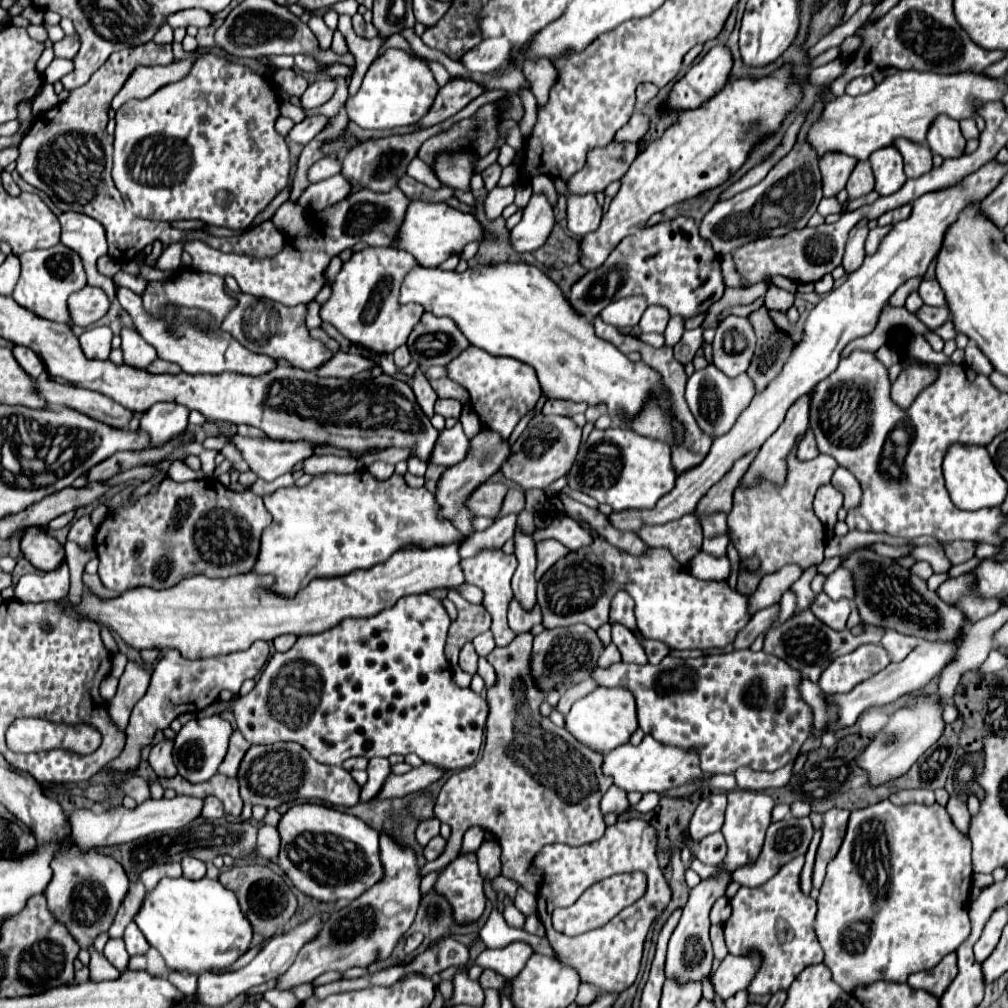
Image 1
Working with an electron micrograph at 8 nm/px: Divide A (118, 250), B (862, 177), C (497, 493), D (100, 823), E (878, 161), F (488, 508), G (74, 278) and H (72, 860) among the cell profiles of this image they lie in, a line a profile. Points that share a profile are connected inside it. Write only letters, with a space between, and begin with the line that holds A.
A
B
C F
D
E
G
H

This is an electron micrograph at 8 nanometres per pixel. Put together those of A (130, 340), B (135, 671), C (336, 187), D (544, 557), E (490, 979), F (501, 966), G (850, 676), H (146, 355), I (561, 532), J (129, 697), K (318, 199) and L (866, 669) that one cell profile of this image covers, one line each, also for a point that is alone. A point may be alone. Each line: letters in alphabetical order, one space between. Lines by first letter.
A H
B J
C K
D
E
F
G L
I

